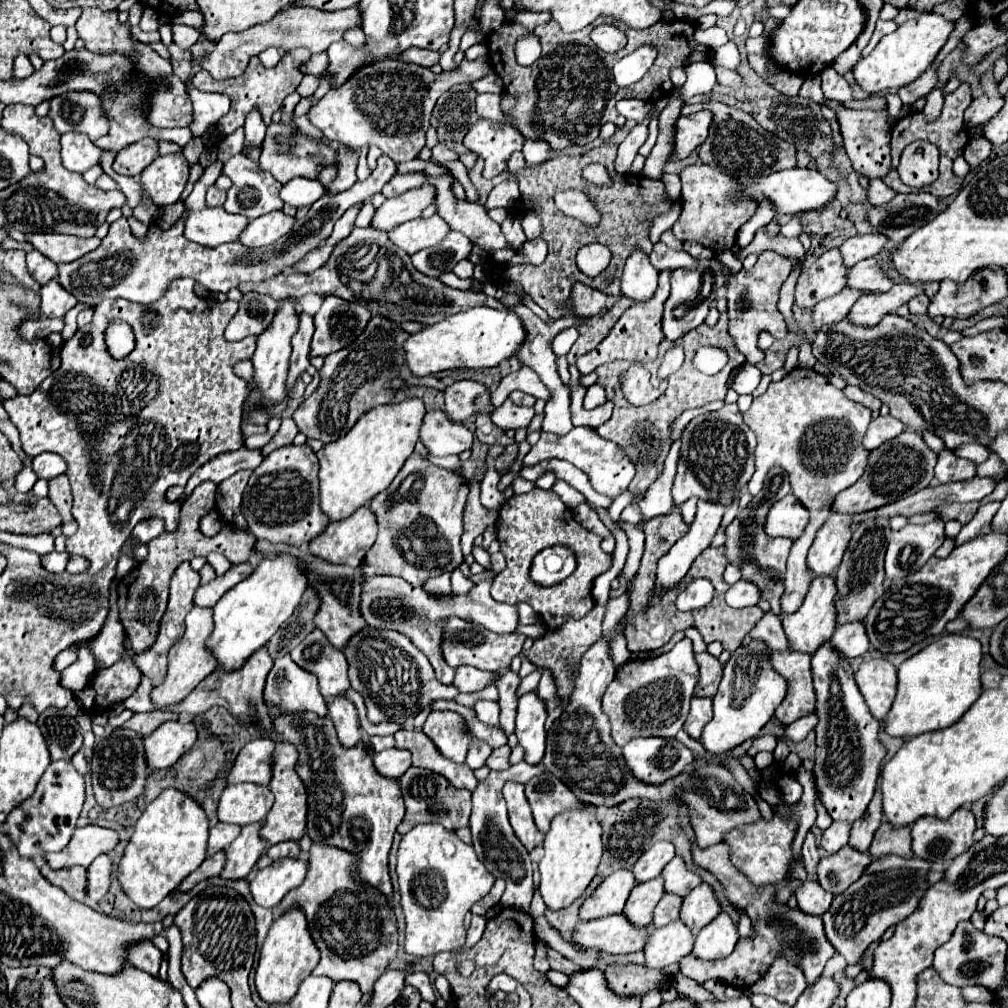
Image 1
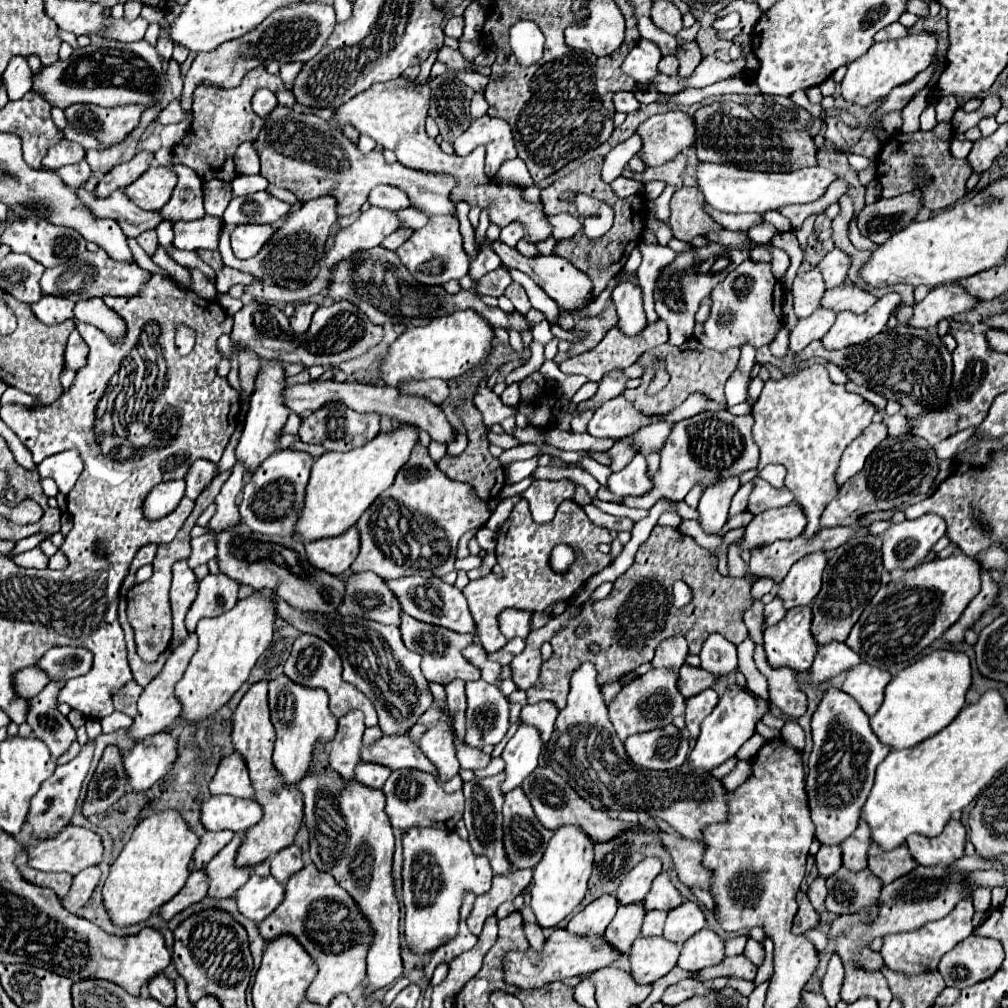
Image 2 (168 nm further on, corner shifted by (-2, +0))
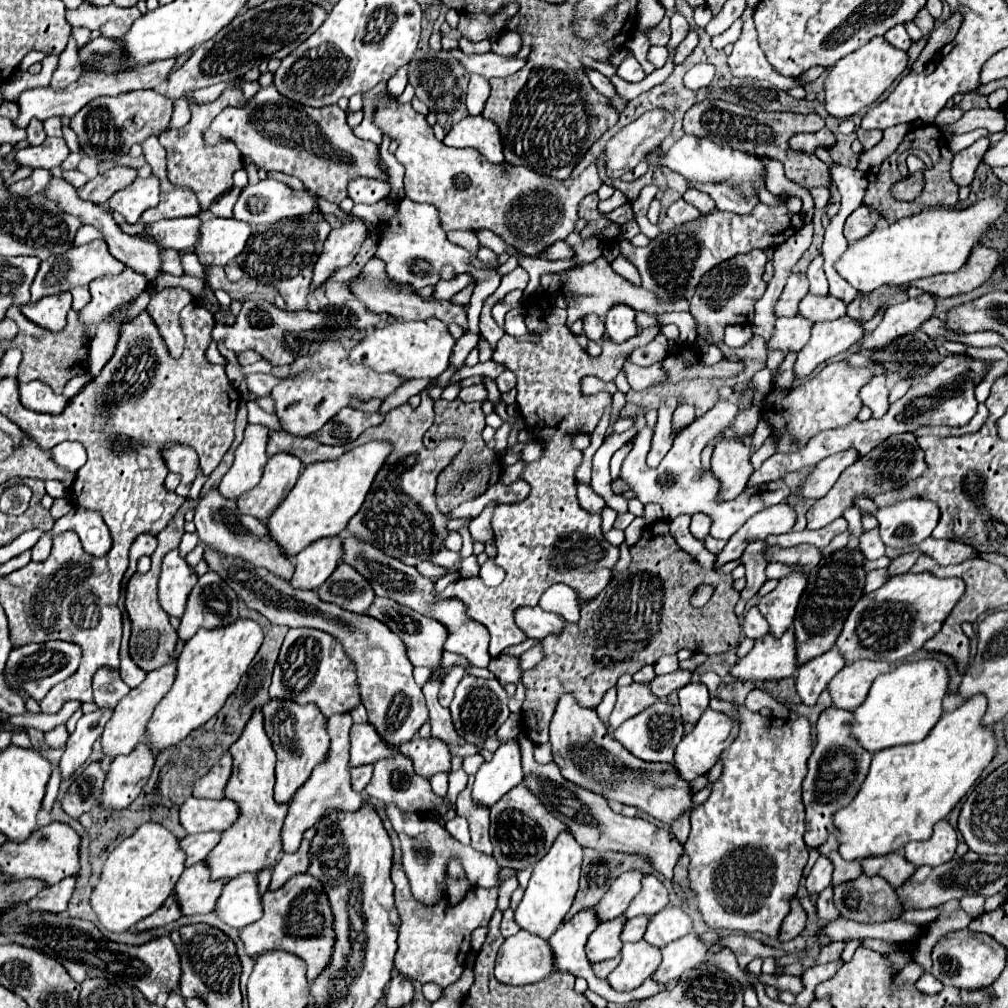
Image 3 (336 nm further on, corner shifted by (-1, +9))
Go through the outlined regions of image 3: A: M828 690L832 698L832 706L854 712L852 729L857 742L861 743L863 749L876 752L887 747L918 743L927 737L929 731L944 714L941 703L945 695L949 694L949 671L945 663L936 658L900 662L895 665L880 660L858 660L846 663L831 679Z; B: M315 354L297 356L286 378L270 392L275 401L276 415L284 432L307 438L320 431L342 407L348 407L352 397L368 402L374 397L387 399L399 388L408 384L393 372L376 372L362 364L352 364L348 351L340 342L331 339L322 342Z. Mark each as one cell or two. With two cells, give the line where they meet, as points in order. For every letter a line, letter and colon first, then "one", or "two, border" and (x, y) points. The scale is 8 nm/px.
A: two, border (893, 665), (890, 670), (879, 674), (872, 681), (864, 701), (854, 712)
B: one

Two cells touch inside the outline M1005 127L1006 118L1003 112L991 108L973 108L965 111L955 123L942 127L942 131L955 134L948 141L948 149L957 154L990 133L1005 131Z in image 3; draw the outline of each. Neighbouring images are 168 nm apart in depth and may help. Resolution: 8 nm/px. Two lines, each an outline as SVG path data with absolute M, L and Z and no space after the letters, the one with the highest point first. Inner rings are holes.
M969 109L951 125L942 127L942 131L952 132L955 135L973 132L974 129L985 128L989 133L998 133L1005 131L1006 118L1005 114L996 109Z
M979 128L974 129L973 132L955 135L952 139L948 141L948 149L953 152L953 154L957 154L959 151L966 149L975 143L975 141L988 136L990 133L988 129Z

